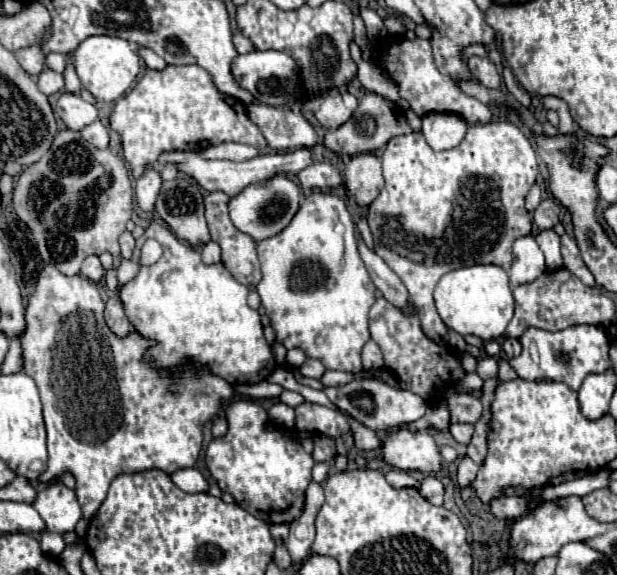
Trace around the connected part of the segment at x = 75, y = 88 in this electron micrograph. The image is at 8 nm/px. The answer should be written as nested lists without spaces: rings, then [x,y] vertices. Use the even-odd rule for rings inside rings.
[[[67,56],[67,66],[65,66],[65,72],[63,72],[63,78],[65,78],[65,88],[73,94],[77,94],[81,90],[81,84],[79,84],[79,78],[75,76],[75,66],[73,66],[73,58]]]

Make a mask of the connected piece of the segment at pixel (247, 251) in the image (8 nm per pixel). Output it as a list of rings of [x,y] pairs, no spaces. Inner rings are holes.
[[[209,192],[203,200],[205,200],[205,218],[207,218],[207,224],[209,224],[211,240],[221,246],[221,262],[225,264],[225,268],[233,274],[233,278],[237,282],[245,284],[247,288],[255,288],[259,284],[259,280],[261,280],[261,270],[259,270],[255,240],[251,236],[239,232],[233,226],[233,222],[229,220],[229,214],[227,214],[229,196],[225,196],[223,192]]]

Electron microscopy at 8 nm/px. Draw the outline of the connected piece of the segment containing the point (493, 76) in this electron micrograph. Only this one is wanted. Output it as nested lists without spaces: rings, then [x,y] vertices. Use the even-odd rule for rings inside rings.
[[[471,56],[467,64],[469,64],[473,78],[477,78],[485,88],[499,88],[501,86],[501,76],[499,76],[495,64],[487,56],[483,56],[483,58]]]

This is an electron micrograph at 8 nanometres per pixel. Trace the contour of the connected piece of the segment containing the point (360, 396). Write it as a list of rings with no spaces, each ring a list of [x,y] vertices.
[[[287,364],[285,368],[293,372],[293,376],[295,376],[295,380],[299,384],[323,390],[333,404],[337,404],[343,412],[347,412],[349,416],[353,416],[355,420],[359,420],[361,424],[365,424],[373,432],[389,432],[393,428],[401,428],[401,426],[409,424],[409,422],[413,422],[413,420],[419,420],[425,414],[425,410],[427,410],[427,402],[421,396],[417,396],[417,394],[413,394],[409,390],[393,388],[393,386],[381,382],[381,380],[353,380],[353,382],[349,382],[345,386],[335,386],[333,388],[333,386],[325,386],[317,378],[303,376],[291,364]]]

